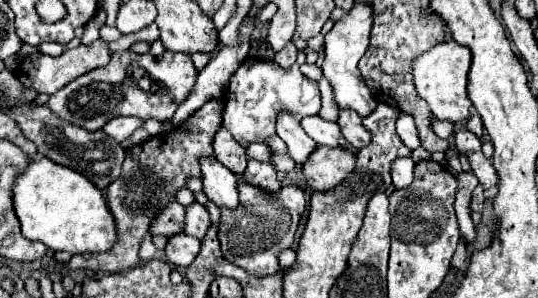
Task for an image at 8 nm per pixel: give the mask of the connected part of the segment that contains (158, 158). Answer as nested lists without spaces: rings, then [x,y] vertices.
[[[217,99],[207,101],[199,111],[195,111],[181,127],[161,133],[145,141],[143,145],[127,149],[121,177],[113,181],[107,191],[107,205],[115,217],[117,225],[117,245],[109,253],[81,253],[81,257],[71,257],[65,267],[69,269],[91,269],[101,273],[117,273],[131,269],[139,263],[137,251],[143,235],[149,233],[149,225],[159,209],[169,201],[175,201],[175,191],[185,187],[185,177],[201,177],[199,157],[213,157],[213,135],[219,131],[223,121],[223,103]]]

